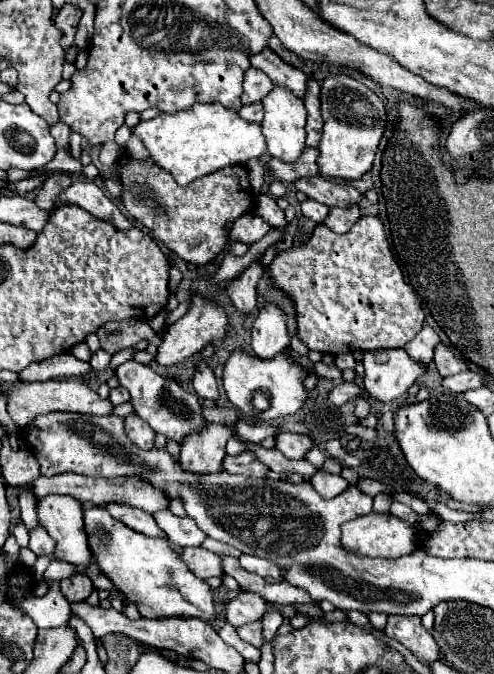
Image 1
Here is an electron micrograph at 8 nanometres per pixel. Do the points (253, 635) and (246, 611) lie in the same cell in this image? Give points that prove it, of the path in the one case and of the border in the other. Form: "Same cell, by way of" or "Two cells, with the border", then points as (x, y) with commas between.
Two cells, with the border (237, 629), (239, 627), (245, 626), (246, 624), (262, 621)

